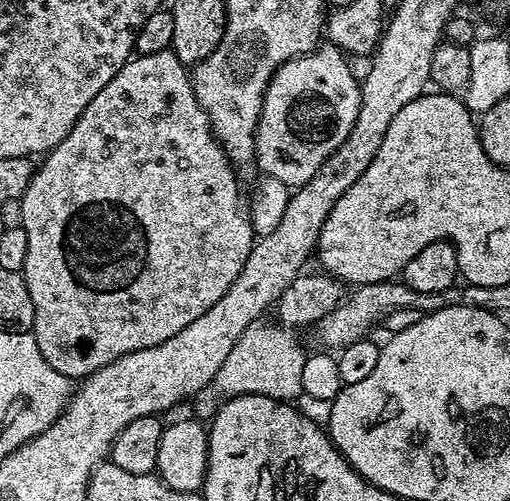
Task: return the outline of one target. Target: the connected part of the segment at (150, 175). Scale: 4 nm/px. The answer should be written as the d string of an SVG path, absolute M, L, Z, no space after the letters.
M174 49L157 51L157 55L135 55L126 61L121 71L117 71L117 75L113 75L113 79L109 79L109 83L105 83L97 95L93 95L69 135L65 135L65 139L61 139L61 143L57 143L57 147L46 154L42 161L32 175L29 187L17 202L19 217L23 220L20 221L21 227L29 243L21 272L29 287L29 296L33 299L35 342L49 367L61 375L82 379L121 359L121 355L129 355L145 347L157 347L165 343L165 339L173 339L177 331L189 327L193 319L205 315L205 311L209 311L209 307L213 307L213 303L217 303L217 299L221 299L221 295L233 287L237 275L241 275L257 234L252 218L248 210L247 213L243 210L243 201L239 198L239 181L235 178L237 170L212 133L209 119L191 87L188 66L184 65Z

